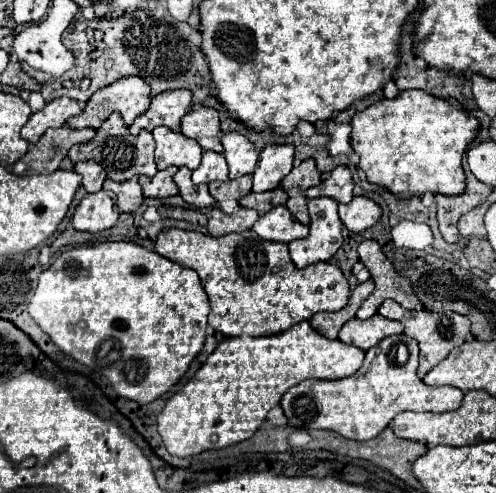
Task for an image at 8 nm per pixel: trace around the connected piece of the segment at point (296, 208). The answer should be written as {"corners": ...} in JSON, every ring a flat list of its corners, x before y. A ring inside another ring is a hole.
{"corners":[[304,160,300,166,294,166,292,172,280,182,282,190,288,194,288,210,300,224,308,224,308,208,306,208,306,190,310,186,318,186,322,182,320,172,314,160]]}

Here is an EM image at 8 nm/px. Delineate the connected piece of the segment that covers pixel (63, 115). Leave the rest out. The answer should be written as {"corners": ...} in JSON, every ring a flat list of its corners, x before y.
{"corners":[[56,98,48,102,42,110,30,116,26,126,22,128,22,138,28,140,30,144,36,144,38,138,48,130,48,128,60,128,66,124,70,116,78,116,82,112,80,104,72,98]]}

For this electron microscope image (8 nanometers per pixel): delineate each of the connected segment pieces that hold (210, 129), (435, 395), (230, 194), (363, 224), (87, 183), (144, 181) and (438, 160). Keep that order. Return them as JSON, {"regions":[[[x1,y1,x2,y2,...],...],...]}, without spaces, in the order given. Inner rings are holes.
{"regions":[[[200,106,192,112,188,112,182,120,182,134,188,138,194,138,204,150,214,150,214,152,222,152,222,144,220,144,220,120,218,120,218,112,214,108,208,106]],[[400,334,400,336,388,336,384,338,380,344,376,344,374,348,370,348,366,352,366,360,360,366,360,370,354,376,342,378,342,380,304,380,298,386,292,386,280,400,280,406,288,418,288,424,292,428,300,428,300,430,334,430,338,434,342,434,344,438,350,440,370,440,374,436,378,436,398,412,410,410,410,412,450,412,460,408,462,404,462,396,464,392,458,388,450,388,450,386,426,386,418,376,416,376,416,368,418,368,418,344,416,340],[404,344,408,348,408,360,404,364,400,364,396,360,396,348]],[[242,176,240,180,210,182,210,194,214,196,218,208,226,214,232,214,238,208,238,200,252,190,252,176]],[[356,196,352,202,340,204,338,212,340,212,342,224,350,232,364,232,364,230,372,228,382,214,380,206,364,196]],[[74,162,74,172,82,176,82,186,86,192,98,192,102,190,102,182,106,178,106,172,96,162]],[[176,166,172,168,166,168,166,170,160,170,156,172,156,176,148,178,148,176,142,176,140,178,140,184,144,188,144,196,148,198,168,198,168,196,176,196,178,194,178,186,174,184,174,174,176,174]],[[404,90,398,98,384,98,352,118,352,148,360,156,360,168,364,170,368,182,386,188,400,200,422,196,426,192,458,196,466,188,462,156,468,150,468,144,476,138,478,130,480,122,468,112,456,108,452,100,434,98,424,90]]]}

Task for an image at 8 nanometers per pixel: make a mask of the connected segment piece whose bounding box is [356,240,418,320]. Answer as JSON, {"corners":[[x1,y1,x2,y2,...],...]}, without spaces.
{"corners":[[364,240,358,246,358,254,360,254,360,262,368,268,376,288,374,292,364,300,364,304,358,308,358,318,360,320,368,320,370,316,374,316,380,308,380,304,386,298,396,300,402,308,406,310,414,310,414,306,418,304,418,298,412,292,410,280,400,276,394,266,390,264,390,260,384,256,382,248,378,242,374,240]]}

